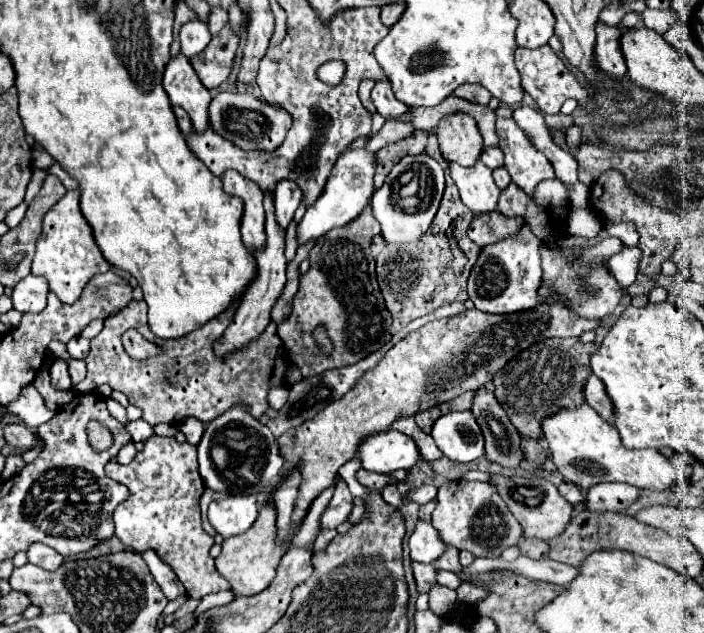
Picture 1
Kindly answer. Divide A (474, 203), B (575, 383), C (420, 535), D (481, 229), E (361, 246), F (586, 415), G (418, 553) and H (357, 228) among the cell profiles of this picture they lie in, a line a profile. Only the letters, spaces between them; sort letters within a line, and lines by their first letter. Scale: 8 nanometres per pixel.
A
B
C G
D
E H
F

